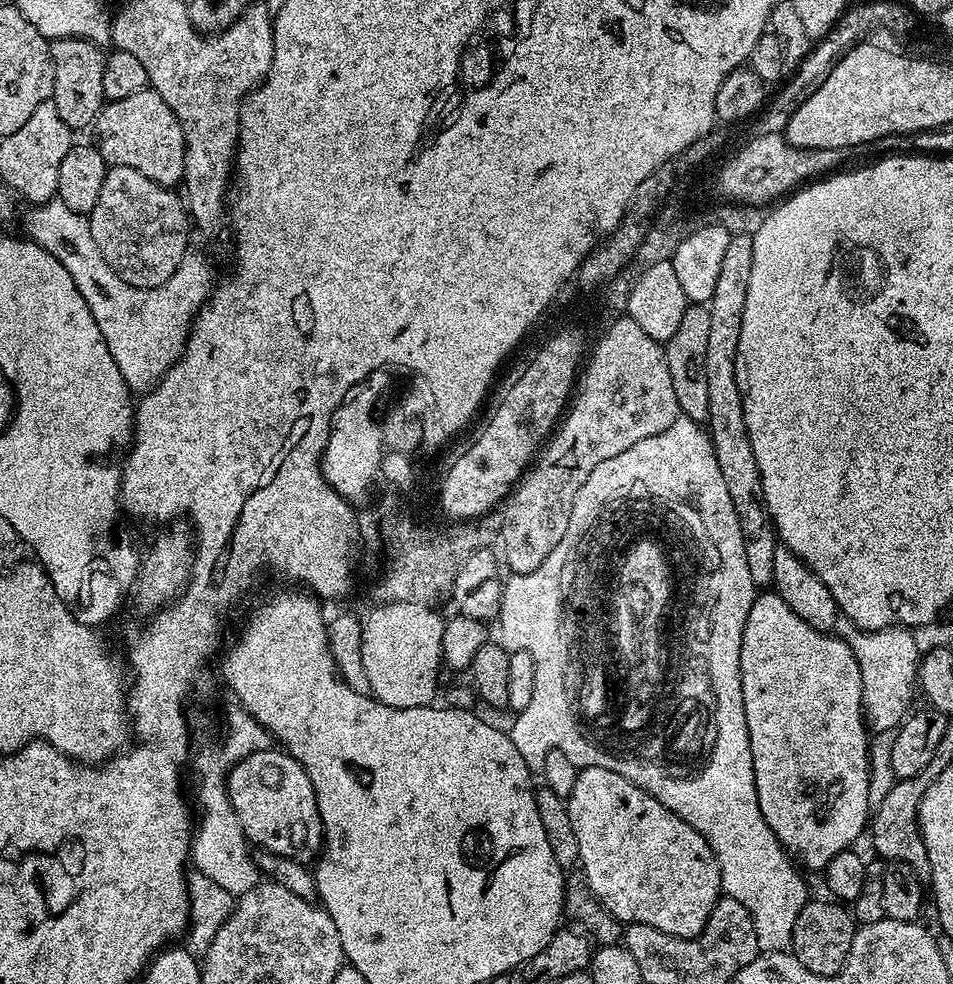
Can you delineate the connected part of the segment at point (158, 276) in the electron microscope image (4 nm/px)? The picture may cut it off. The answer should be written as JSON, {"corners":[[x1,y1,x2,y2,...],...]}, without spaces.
{"corners":[[111,165,106,178,102,178,98,202,94,202,91,212,87,213,90,234,94,234,94,242,98,245,102,258,106,258,110,270,114,270,122,282,139,288,157,288,170,278,170,274,174,274,174,270,180,268,182,258,190,250,190,217,185,201,172,192,175,191,169,185,154,182,146,178,146,174,130,170,130,166]]}

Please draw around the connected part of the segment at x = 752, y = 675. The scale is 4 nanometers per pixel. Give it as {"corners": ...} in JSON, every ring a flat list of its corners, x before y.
{"corners":[[764,590,759,593,750,606,750,614,746,614,746,630,742,630,742,654,740,655,740,673,742,674,742,706,746,712,746,730,748,731,748,745,750,758,754,766,754,786,758,796,758,806,762,810,762,818,766,818,766,826,774,830,778,842,784,851,792,857,797,865,805,869,817,868,822,870,827,867,830,858,835,852,843,852,860,836,860,831,865,831,870,820,868,806,868,745,870,732,865,725,865,720,860,711,860,698,862,696,862,681,850,646,840,640,839,636,827,632,814,630,774,590]]}

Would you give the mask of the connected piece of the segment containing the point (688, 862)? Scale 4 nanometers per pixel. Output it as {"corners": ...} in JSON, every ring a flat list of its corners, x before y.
{"corners":[[597,764,577,771,574,790,570,790,570,794,566,797,566,803,570,822,574,822,574,835,578,837,579,867,584,871,590,890,610,914,616,916,625,925,645,924,646,926,654,926,654,930,662,930,666,934,674,934,675,936,696,936,704,929,708,915,712,913,712,907,722,895,722,889,720,871,716,865,714,854,710,850,706,838,702,838,702,834,698,834,698,830,694,830,694,826,690,826,685,820,678,818,678,814,666,810,666,806,662,806,662,802,658,802,653,796,646,794,646,790,636,788,634,782,622,778,622,774,614,774,614,770,603,768]]}

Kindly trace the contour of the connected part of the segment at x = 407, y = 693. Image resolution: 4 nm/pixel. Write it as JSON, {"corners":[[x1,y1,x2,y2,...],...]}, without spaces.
{"corners":[[394,600,377,605,368,616,365,615,362,622,362,666,366,671,366,678,368,682,369,691,376,697,377,700,382,701,391,708,421,708,427,707,433,700,431,700,436,692,438,684,438,672,442,669,443,656,441,654,442,630,444,629,445,617,439,615,438,611,433,605,421,603,414,600]]}

